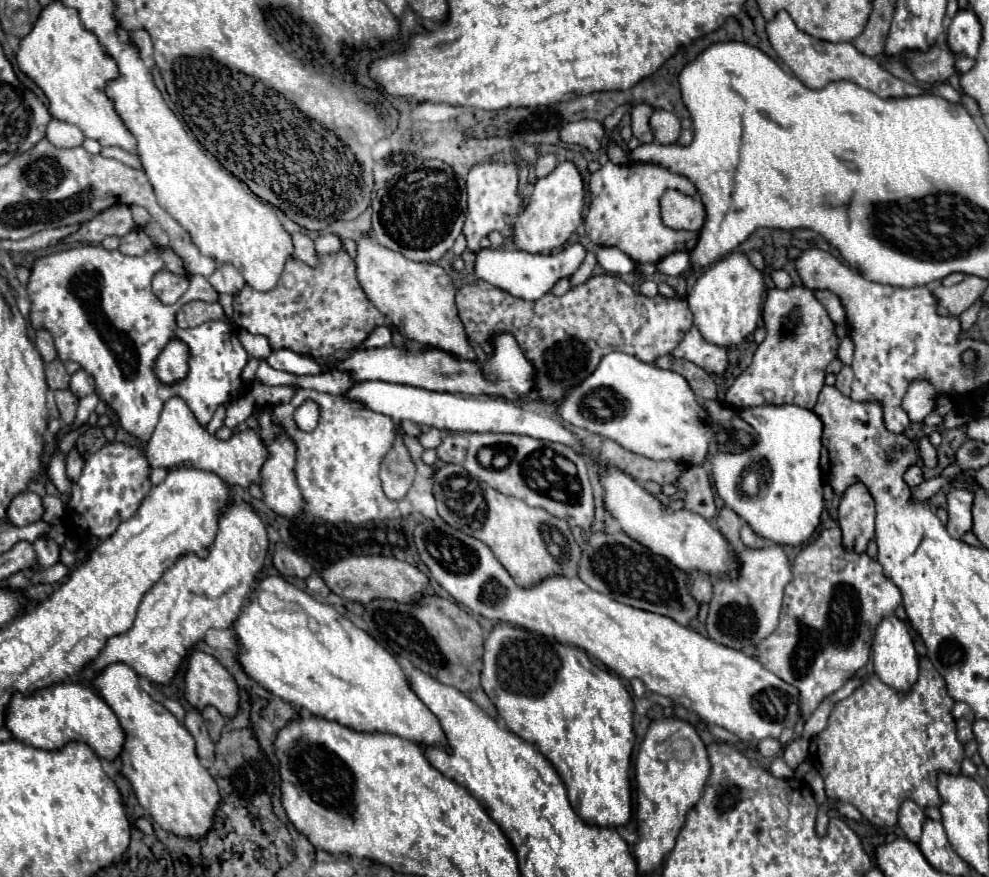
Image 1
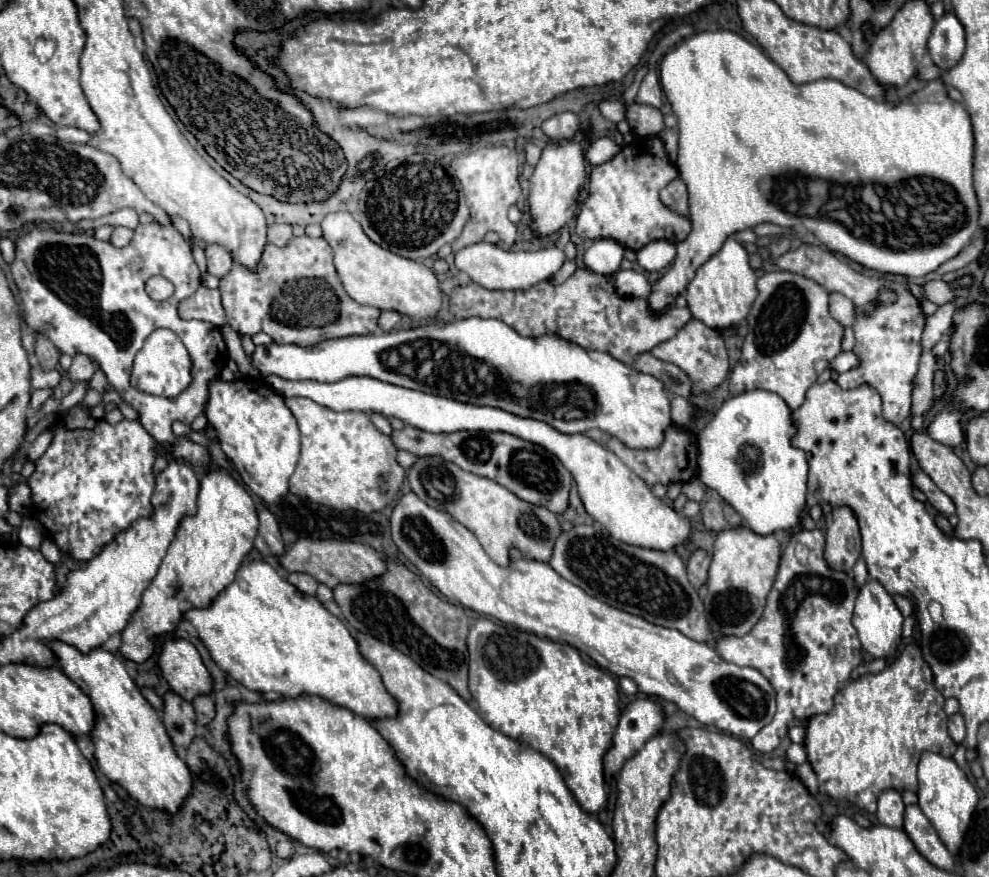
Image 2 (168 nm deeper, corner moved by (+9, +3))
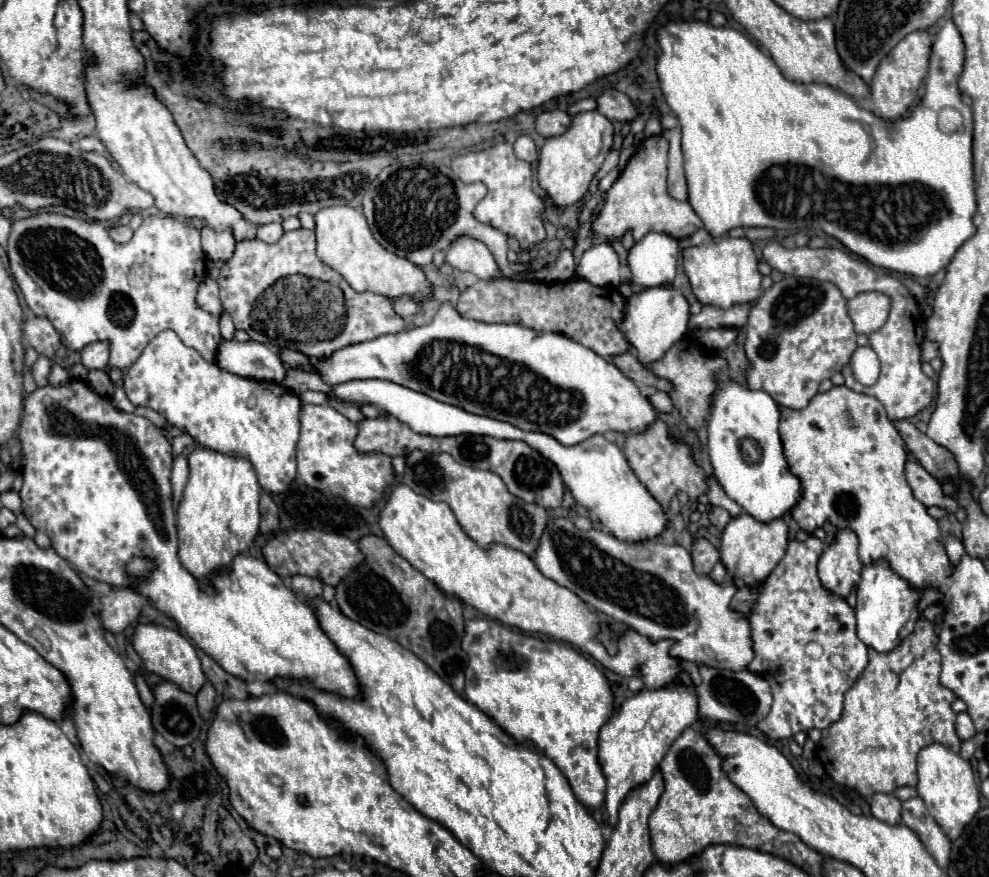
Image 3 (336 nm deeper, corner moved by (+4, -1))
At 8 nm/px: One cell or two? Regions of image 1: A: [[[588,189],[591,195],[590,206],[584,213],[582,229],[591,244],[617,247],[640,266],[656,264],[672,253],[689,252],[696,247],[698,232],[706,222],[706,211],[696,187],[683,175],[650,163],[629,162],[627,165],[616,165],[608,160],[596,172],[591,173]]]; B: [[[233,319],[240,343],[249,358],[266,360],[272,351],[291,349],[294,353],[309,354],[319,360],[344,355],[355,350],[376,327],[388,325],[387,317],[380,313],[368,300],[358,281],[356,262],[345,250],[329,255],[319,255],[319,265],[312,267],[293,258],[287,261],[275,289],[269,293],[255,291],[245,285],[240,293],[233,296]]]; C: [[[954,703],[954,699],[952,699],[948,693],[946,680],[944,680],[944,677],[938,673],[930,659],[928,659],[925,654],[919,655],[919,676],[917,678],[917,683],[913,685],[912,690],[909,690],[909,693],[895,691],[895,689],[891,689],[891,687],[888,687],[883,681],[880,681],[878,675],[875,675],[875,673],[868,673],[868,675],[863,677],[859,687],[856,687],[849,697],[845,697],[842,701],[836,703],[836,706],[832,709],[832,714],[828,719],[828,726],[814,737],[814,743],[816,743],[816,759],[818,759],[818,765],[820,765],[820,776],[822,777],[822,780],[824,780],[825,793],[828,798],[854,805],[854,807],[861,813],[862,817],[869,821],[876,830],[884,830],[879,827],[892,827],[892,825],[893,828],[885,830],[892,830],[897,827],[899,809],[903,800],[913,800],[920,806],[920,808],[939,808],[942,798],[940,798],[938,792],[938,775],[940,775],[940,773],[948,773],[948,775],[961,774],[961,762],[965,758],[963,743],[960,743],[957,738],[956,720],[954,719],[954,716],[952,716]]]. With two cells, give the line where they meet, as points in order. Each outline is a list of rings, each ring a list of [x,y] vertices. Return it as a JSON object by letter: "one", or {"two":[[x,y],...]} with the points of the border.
{"A":{"two":[[697,195],[689,196],[668,188],[658,201],[661,221],[665,225],[697,232]]},"B":{"two":[[236,329],[240,327],[254,334],[261,334],[267,340],[272,350]]},"C":"one"}

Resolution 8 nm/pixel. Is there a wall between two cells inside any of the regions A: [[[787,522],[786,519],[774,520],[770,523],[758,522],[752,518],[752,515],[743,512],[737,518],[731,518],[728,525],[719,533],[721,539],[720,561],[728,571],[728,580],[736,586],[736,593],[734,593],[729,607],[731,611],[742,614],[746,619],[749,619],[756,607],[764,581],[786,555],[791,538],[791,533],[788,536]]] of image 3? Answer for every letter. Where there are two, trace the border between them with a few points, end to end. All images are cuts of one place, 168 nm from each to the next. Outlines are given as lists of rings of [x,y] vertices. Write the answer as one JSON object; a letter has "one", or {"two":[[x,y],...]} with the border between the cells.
{"A":"one"}

